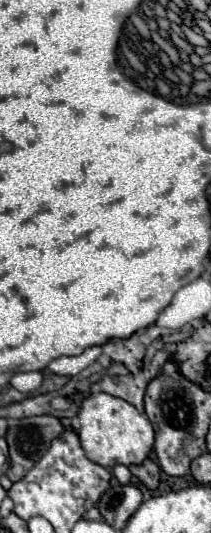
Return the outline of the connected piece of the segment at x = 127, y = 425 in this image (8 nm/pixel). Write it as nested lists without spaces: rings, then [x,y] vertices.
[[[107,393],[89,395],[81,405],[79,421],[81,421],[79,429],[81,447],[85,449],[91,461],[103,465],[105,469],[113,469],[117,463],[127,467],[141,465],[155,445],[155,431],[147,417],[141,415],[131,403]]]

